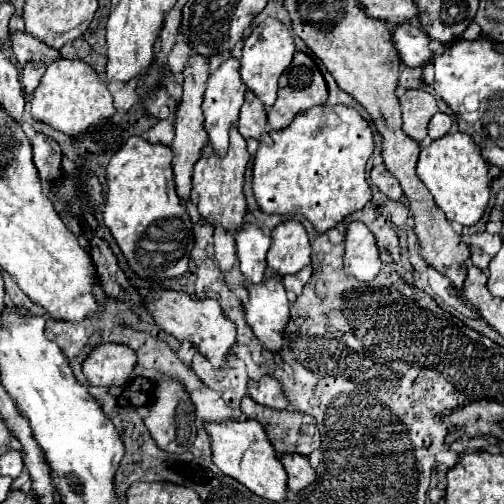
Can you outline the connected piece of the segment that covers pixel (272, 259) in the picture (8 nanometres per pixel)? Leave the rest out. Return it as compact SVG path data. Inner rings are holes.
M290 218L272 230L268 266L280 276L296 274L304 266L310 266L310 242L298 220Z

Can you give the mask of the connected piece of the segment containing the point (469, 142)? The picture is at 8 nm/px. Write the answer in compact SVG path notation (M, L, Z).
M438 112L432 116L428 124L428 136L432 138L432 142L420 150L418 178L432 192L438 208L444 210L448 220L454 220L462 226L472 226L482 218L484 208L490 200L488 164L480 156L480 148L476 148L476 142L468 134L450 132L450 128L452 128L452 120L448 114Z

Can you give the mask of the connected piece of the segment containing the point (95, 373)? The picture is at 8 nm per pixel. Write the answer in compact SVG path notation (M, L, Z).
M100 344L82 362L82 372L92 386L124 386L136 364L136 354L122 344Z

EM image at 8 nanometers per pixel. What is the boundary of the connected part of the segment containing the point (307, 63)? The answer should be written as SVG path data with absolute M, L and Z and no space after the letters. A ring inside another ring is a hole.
M296 52L292 64L286 68L286 72L278 80L278 98L276 98L274 106L268 110L268 124L272 126L272 130L282 130L284 126L288 126L292 122L292 118L300 110L308 110L316 104L324 104L326 98L328 98L328 88L326 88L326 82L322 78L318 66L304 52Z

